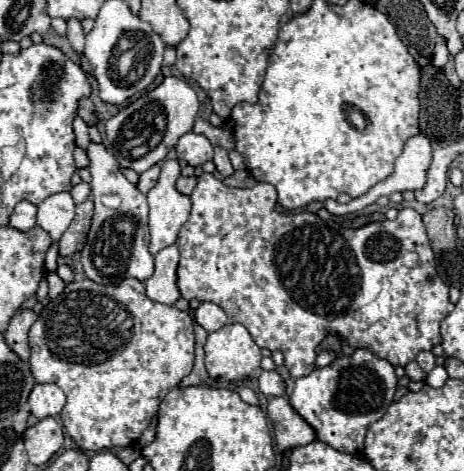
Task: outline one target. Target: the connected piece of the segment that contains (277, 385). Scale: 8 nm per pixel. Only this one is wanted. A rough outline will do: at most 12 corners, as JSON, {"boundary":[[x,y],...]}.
{"boundary":[[273,372],[259,374],[259,390],[265,396],[283,396],[285,382]]}

